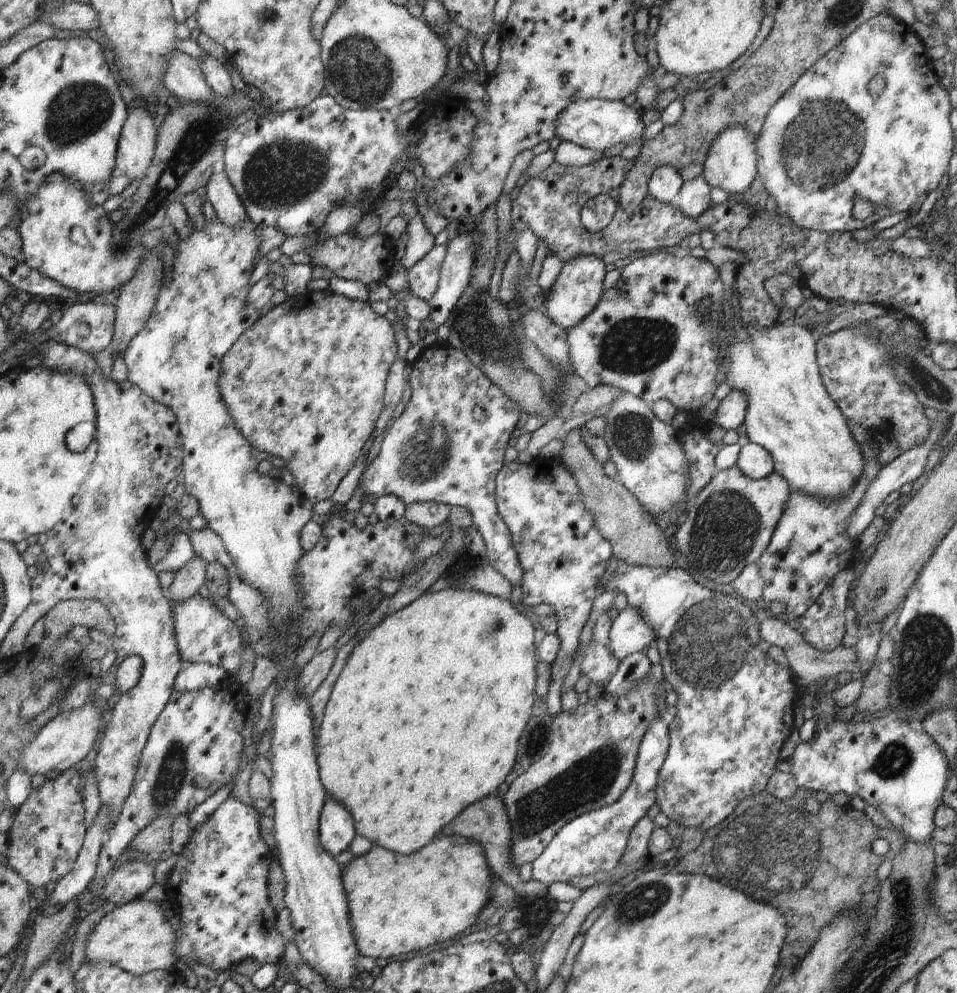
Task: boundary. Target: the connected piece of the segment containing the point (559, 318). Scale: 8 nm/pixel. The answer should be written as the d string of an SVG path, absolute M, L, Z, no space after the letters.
M580 255L571 258L562 267L560 274L547 293L545 315L564 330L576 326L599 303L604 290L603 280L606 273L602 258L594 255Z

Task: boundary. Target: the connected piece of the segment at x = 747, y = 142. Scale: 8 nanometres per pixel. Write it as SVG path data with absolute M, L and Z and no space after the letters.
M734 125L720 131L711 142L708 154L703 160L703 177L713 188L718 186L728 194L743 194L750 190L758 175L755 136L742 125Z

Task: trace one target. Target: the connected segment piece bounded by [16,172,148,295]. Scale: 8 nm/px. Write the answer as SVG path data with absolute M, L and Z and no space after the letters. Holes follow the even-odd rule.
M60 172L49 174L37 188L36 195L30 195L16 216L21 216L17 231L21 236L24 263L42 276L57 282L58 285L77 294L94 292L110 295L116 288L131 282L135 272L143 264L145 252L141 245L127 253L117 255L112 250L114 223L109 219L103 206L92 204L87 199L84 185L72 184ZM80 228L86 235L86 244L72 240L70 232Z

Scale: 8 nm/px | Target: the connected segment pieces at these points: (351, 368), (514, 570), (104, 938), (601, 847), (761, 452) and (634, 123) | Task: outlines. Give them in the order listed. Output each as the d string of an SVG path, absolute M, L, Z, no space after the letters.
M307 290L302 296L288 297L282 304L273 306L267 314L262 315L244 334L238 337L233 347L223 356L219 378L219 389L224 404L228 407L235 427L257 450L268 452L271 459L282 464L294 476L294 488L298 489L313 505L326 498L332 498L340 481L354 466L364 448L366 440L372 436L381 410L384 408L385 382L392 364L397 359L396 339L391 322L376 314L369 302L346 298L345 292Z
M436 343L422 348L417 359L410 365L410 401L388 429L379 455L363 472L360 482L364 494L378 497L396 495L406 505L434 501L467 508L472 515L473 525L485 542L486 561L500 571L512 586L522 585L523 570L511 541L511 532L497 511L495 501L495 478L505 464L504 452L509 447L508 440L520 420L521 406L510 400L460 349L448 344Z
M140 899L130 901L105 913L90 933L86 945L85 962L107 962L124 969L134 976L152 971L168 971L177 962L175 943L177 932L163 915L160 903Z
M662 717L652 721L639 746L633 777L624 794L615 802L584 813L567 822L532 863L532 885L549 887L555 882L567 882L576 876L612 870L619 864L626 848L631 828L648 814L655 803L655 788L659 770L669 749L669 726Z
M748 443L740 449L737 467L755 481L765 479L775 472L772 456L756 443Z
M586 99L572 101L555 120L555 136L561 141L570 141L581 147L606 150L615 144L630 144L640 140L645 128L641 114L623 101L607 101L604 99Z

